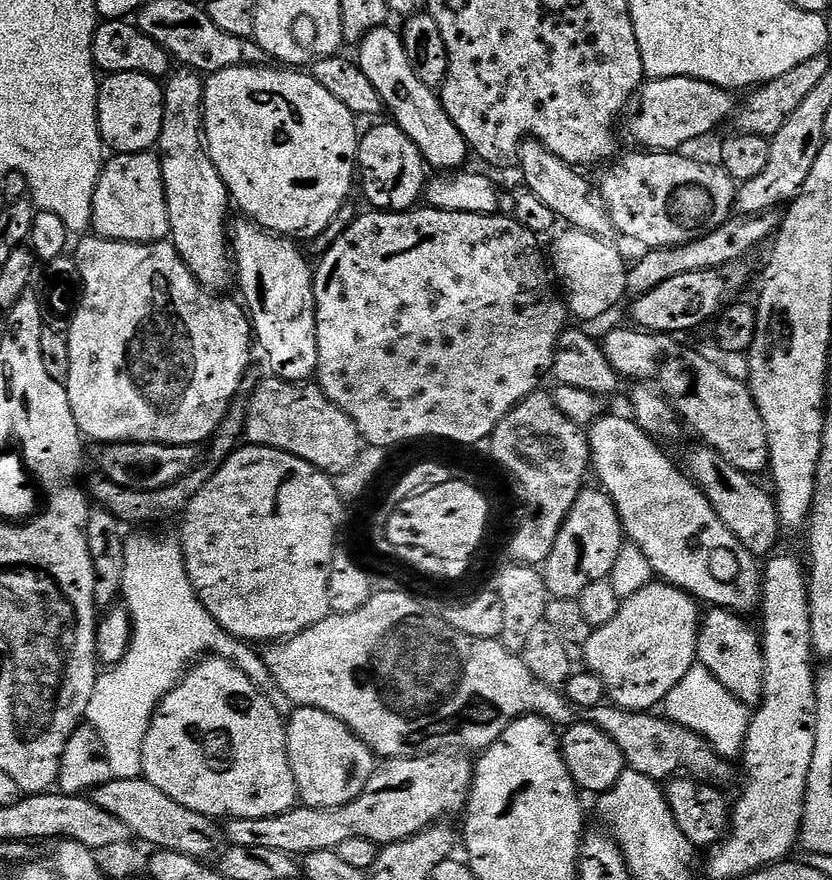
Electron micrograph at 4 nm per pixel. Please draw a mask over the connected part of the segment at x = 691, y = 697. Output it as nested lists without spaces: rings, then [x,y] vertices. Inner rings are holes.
[[[697,663],[662,703],[663,717],[705,741],[721,759],[732,762],[743,755],[750,726],[749,709],[740,703],[707,667]]]

